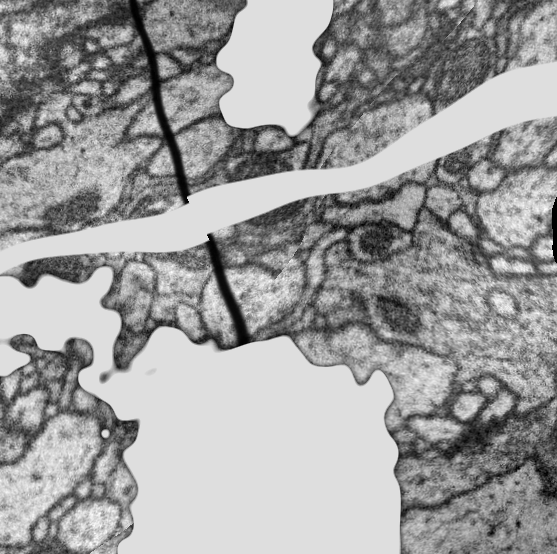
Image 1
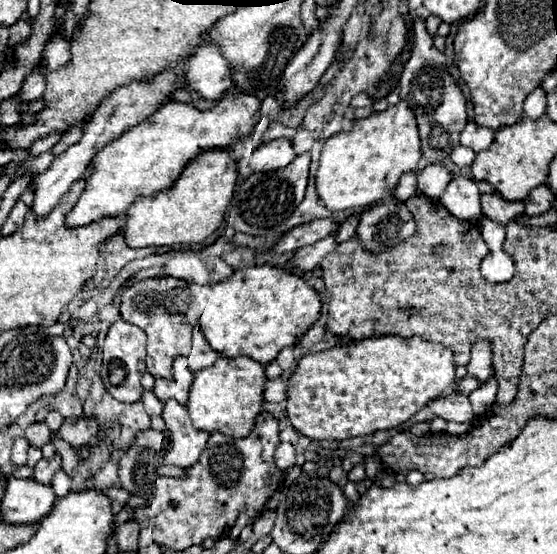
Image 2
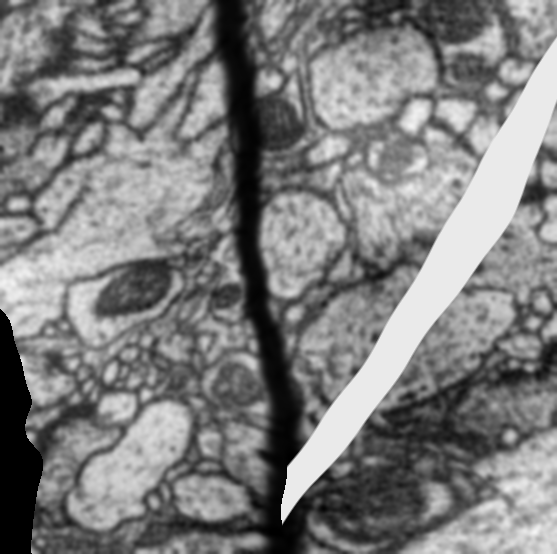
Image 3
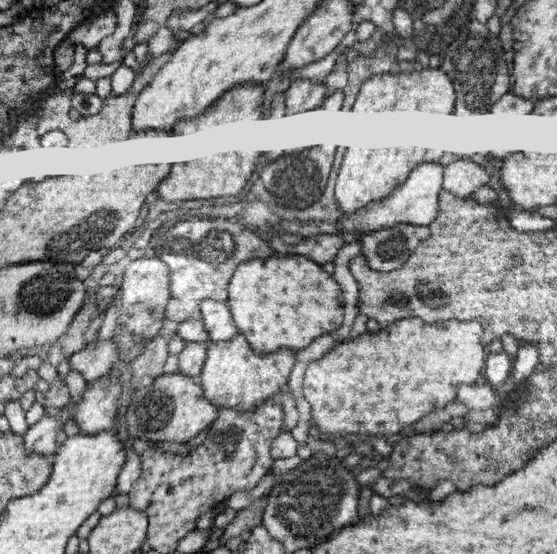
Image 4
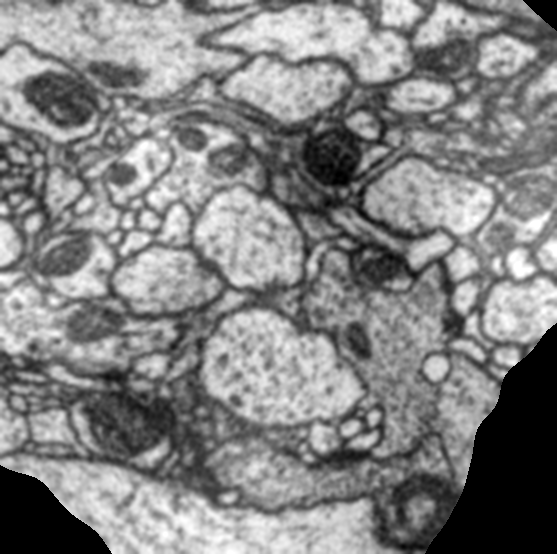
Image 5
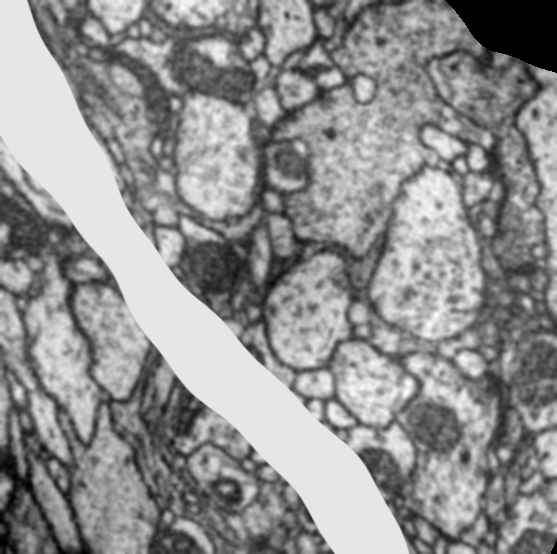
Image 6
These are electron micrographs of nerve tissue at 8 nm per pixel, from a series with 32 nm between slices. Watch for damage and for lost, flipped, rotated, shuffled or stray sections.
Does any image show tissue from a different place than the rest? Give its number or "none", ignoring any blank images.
none

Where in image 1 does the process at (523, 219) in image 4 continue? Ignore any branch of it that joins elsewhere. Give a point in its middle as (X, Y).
(501, 265)

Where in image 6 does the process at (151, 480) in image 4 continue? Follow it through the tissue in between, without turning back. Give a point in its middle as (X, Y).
(453, 426)

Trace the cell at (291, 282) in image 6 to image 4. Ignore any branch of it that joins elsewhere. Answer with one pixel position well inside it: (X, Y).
(279, 303)

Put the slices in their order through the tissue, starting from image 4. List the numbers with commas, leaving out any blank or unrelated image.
4, 1, 5, 3, 2, 6

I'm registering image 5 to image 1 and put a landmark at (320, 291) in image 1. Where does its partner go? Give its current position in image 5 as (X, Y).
(311, 289)

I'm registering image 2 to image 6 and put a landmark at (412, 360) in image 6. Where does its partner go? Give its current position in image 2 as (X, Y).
(266, 416)

